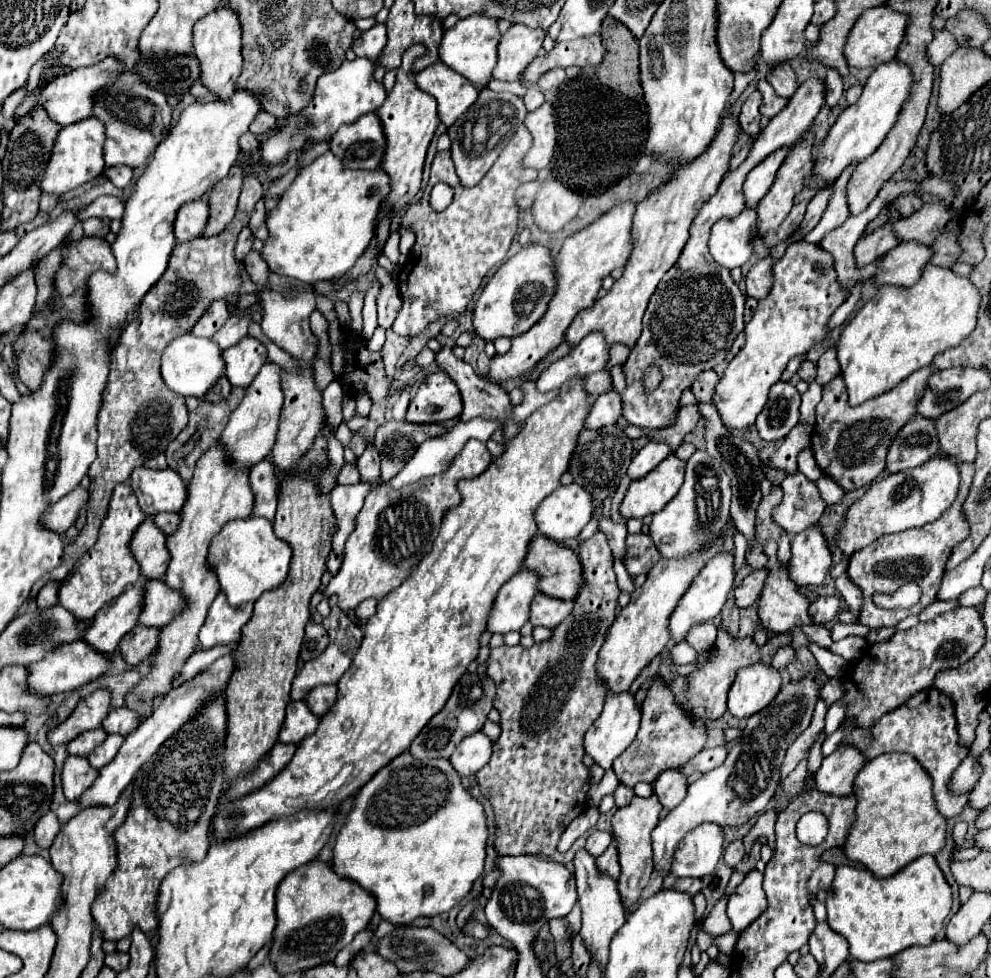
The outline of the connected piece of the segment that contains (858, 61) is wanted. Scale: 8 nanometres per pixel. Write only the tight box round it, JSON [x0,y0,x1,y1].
[844,5,906,69]

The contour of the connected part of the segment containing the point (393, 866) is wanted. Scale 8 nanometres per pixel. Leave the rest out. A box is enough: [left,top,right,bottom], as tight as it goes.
[332,753,486,925]

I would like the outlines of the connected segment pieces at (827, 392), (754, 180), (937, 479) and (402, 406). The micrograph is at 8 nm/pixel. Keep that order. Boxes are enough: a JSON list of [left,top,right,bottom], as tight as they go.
[[812,367,934,493],[744,147,790,207],[836,457,960,557],[392,391,411,418]]

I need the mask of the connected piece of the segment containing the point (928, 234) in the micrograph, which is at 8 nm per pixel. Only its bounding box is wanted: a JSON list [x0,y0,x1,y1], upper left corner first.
[894,201,948,245]

